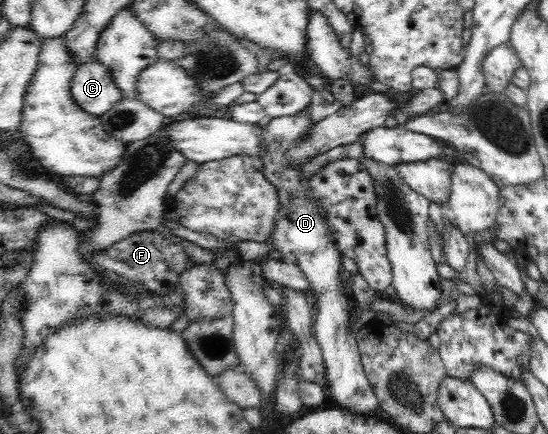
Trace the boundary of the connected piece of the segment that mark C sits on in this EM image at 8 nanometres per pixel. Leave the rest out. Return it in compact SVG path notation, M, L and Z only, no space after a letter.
M96 57L81 63L71 82L72 100L94 116L101 117L123 98L110 68Z

